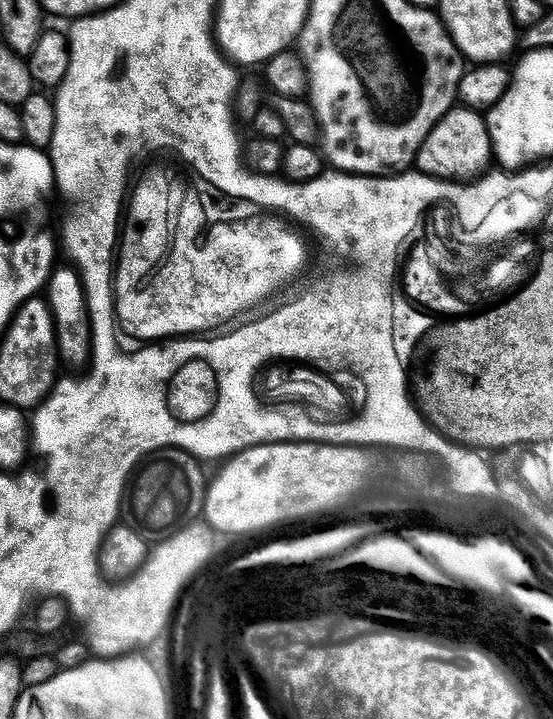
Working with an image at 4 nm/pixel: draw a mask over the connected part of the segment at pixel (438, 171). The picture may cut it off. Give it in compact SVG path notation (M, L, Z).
M463 106L453 107L434 126L434 130L422 142L416 155L415 167L434 179L468 182L479 177L484 167L493 163L492 139L488 133L488 121L479 111Z

